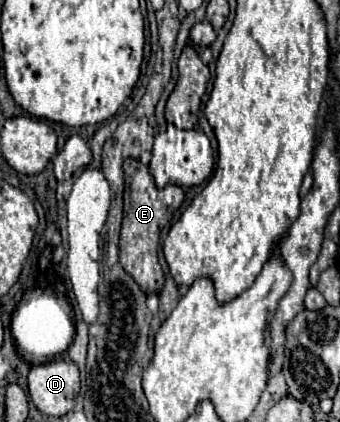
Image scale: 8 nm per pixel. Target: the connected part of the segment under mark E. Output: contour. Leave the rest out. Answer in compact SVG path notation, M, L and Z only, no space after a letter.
M138 159L124 161L124 221L120 231L120 265L132 275L144 293L158 293L164 285L164 275L158 263L160 231L170 223L172 213L184 201L184 191L178 187L158 189L152 177L152 169Z

